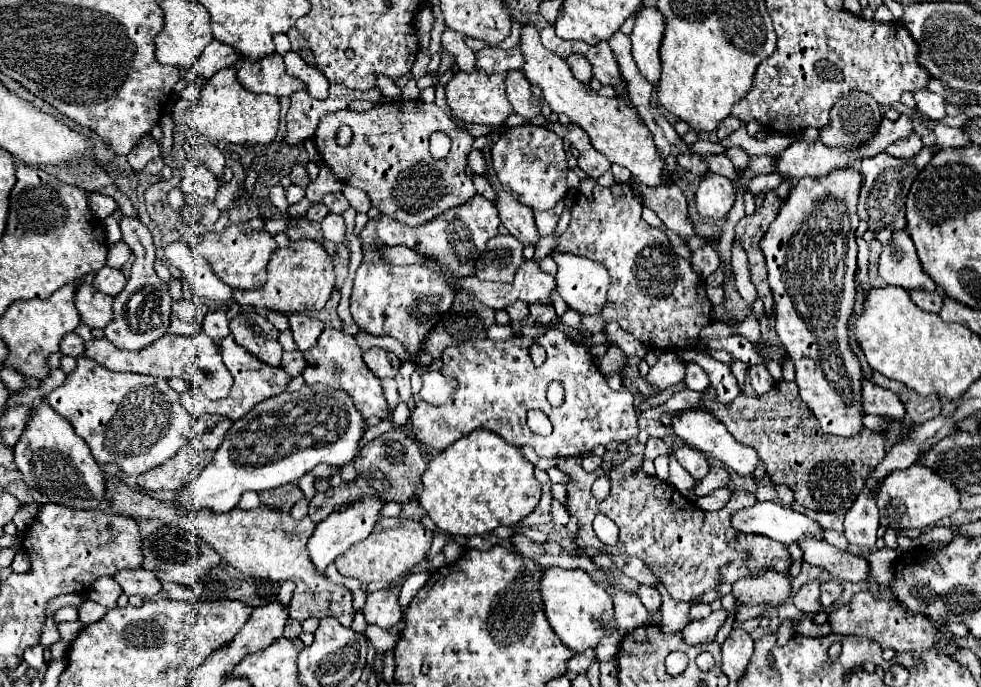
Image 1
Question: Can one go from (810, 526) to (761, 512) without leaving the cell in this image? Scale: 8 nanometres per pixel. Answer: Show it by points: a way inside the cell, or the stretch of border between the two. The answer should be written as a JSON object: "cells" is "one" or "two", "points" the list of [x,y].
{"cells":"one","points":[[786,523]]}

